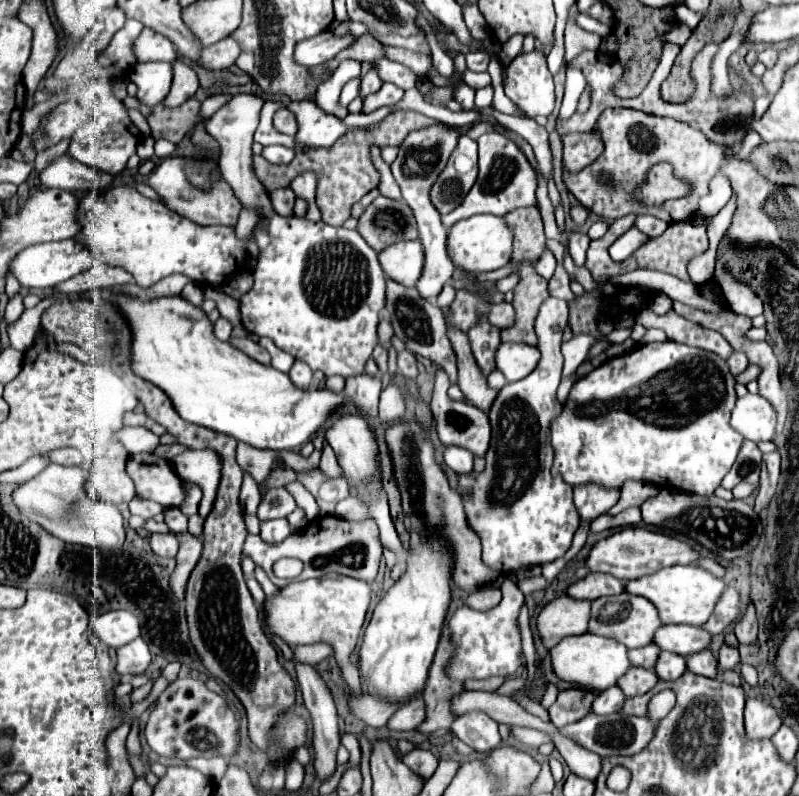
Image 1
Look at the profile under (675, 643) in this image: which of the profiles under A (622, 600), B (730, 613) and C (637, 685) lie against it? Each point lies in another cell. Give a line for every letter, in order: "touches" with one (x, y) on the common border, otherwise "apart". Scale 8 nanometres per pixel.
A: touches (656, 631)
B: touches (708, 630)
C: apart

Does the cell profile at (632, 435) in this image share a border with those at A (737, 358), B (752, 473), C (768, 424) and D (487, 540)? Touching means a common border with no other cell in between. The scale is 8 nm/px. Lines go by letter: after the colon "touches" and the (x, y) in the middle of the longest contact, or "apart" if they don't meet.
A: touches (729, 369)
B: touches (733, 463)
C: touches (730, 422)
D: touches (553, 452)

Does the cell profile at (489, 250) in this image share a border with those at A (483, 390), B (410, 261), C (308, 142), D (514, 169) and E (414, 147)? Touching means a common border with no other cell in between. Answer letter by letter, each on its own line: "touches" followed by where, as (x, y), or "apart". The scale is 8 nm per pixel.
A: apart
B: apart
C: apart
D: touches (475, 215)
E: touches (448, 252)

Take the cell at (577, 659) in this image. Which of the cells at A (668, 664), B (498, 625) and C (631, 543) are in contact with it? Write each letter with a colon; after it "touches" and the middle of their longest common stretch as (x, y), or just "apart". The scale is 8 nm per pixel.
A: apart
B: apart
C: apart

